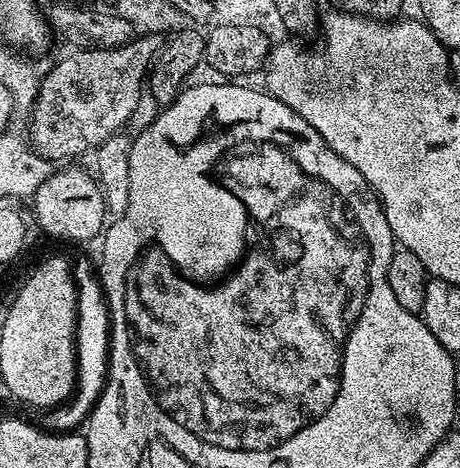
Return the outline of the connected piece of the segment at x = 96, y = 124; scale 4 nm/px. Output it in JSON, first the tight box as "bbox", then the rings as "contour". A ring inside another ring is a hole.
{"bbox":[26,38,156,164],"contour":[[[145,38],[144,41],[132,40],[127,42],[125,46],[119,46],[116,50],[90,50],[87,48],[77,49],[76,54],[68,54],[48,75],[43,75],[43,78],[39,81],[38,89],[36,92],[36,101],[31,107],[30,113],[32,113],[32,123],[28,126],[28,134],[26,133],[27,141],[30,143],[33,150],[40,155],[41,158],[48,159],[49,163],[60,164],[63,158],[72,158],[68,160],[76,160],[79,154],[84,154],[87,152],[95,151],[96,147],[101,146],[106,139],[115,134],[121,133],[129,125],[127,121],[127,116],[129,110],[132,110],[136,102],[137,86],[140,83],[140,74],[142,69],[144,69],[145,59],[151,57],[152,50],[156,49],[156,39],[155,38]]]}

